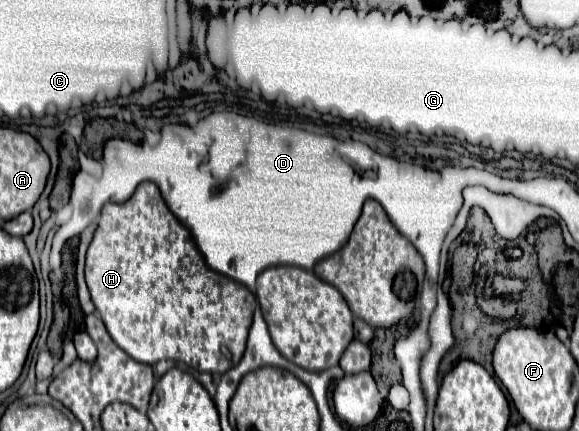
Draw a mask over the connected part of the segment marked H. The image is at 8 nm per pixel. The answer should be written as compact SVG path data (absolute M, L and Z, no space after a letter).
M143 182L137 186L135 194L123 202L123 204L105 204L103 210L101 210L101 218L99 218L99 224L97 224L97 230L93 234L93 240L87 248L87 260L85 260L85 282L87 282L87 288L89 288L89 294L91 294L91 300L101 316L101 320L105 322L105 328L107 332L111 334L113 342L125 350L133 360L137 362L143 362L143 364L157 364L159 360L175 360L175 362L183 362L187 366L191 366L193 370L197 372L209 372L209 374L225 374L229 368L233 368L243 352L245 352L245 342L247 342L247 332L249 332L249 326L251 326L251 318L253 318L253 312L255 312L255 306L257 306L257 300L255 296L239 282L223 276L223 274L217 274L213 270L207 268L201 252L197 250L189 230L179 222L175 220L175 216L169 212L169 208L165 206L161 194L159 194L159 188L153 184L153 182Z

